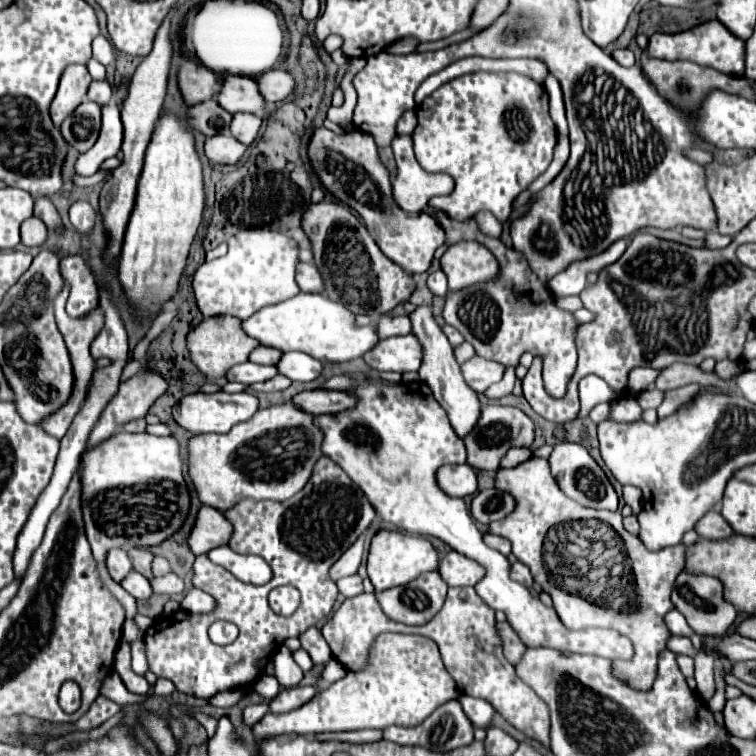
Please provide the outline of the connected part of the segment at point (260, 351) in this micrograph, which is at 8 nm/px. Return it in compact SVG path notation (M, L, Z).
M258 346L250 352L250 360L254 364L276 364L280 360L282 352L276 348L268 348L268 346Z

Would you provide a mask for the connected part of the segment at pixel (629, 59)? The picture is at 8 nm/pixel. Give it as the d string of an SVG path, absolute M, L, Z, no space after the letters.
M616 48L616 50L612 50L612 58L620 64L620 66L626 66L626 68L630 68L630 66L634 66L634 54L632 54L632 50L622 50L622 48Z

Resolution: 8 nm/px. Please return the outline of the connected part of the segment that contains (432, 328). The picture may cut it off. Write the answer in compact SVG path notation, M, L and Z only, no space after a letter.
M418 306L410 314L410 320L412 320L412 334L422 344L422 366L418 370L420 380L424 380L432 388L434 398L446 410L448 420L452 424L452 430L458 434L458 438L466 438L470 434L470 428L474 428L474 424L478 422L478 416L480 416L478 394L466 384L466 380L460 372L460 364L456 362L456 358L452 354L452 346L450 346L448 338L444 336L442 328L432 318L432 308Z

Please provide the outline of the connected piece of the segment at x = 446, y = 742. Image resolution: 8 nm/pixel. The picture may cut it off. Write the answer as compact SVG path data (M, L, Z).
M450 700L436 708L430 718L412 728L390 726L384 738L398 744L424 746L434 752L446 752L466 746L466 714L458 700Z

